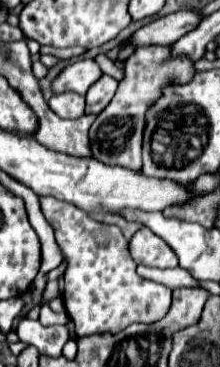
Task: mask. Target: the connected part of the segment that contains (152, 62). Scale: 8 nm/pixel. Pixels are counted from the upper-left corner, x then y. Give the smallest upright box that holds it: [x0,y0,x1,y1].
[90,46,194,170]

